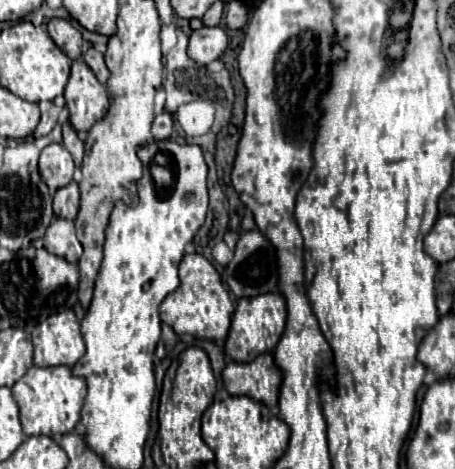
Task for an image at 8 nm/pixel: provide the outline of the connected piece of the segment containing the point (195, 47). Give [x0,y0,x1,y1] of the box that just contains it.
[188,28,228,66]

